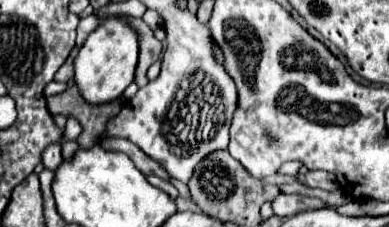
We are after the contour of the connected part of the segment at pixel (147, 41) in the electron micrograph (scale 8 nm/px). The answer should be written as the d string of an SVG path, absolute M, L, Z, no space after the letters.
M125 16L125 20L129 20L139 30L139 38L141 38L141 48L139 50L141 52L139 52L139 64L137 64L137 72L135 72L135 82L137 82L137 86L145 86L149 82L147 76L145 76L145 72L147 72L147 68L153 62L159 60L163 46L153 36L153 30L141 18L129 18L129 16Z

